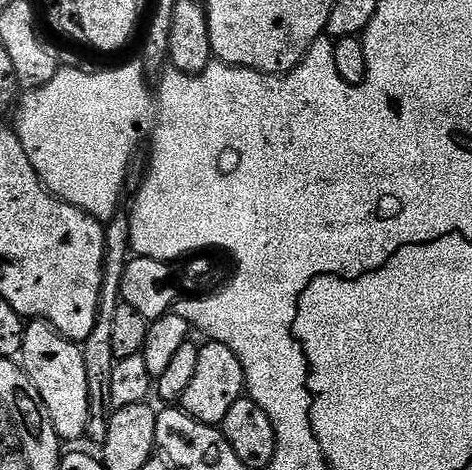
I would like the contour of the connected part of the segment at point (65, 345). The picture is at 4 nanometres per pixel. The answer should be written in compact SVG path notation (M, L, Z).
M33 320L25 327L21 336L21 352L19 365L25 375L35 384L35 392L39 392L41 402L45 405L45 415L55 428L58 438L65 444L77 444L80 438L87 435L87 424L89 423L89 397L87 396L87 367L83 364L83 352L78 343L70 338L64 338L59 331L50 326L48 322Z

